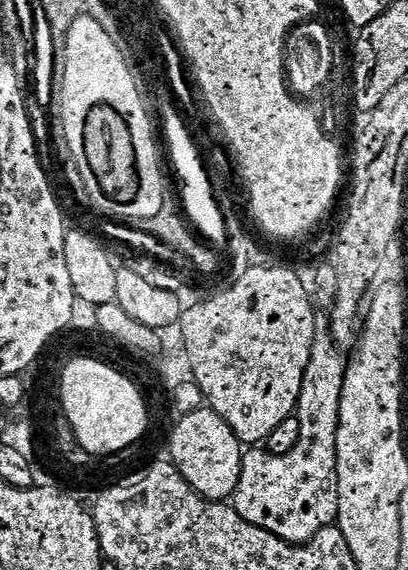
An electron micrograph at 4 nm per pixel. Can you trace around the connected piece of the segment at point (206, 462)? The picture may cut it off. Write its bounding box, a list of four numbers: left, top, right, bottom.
[170,408,243,500]

